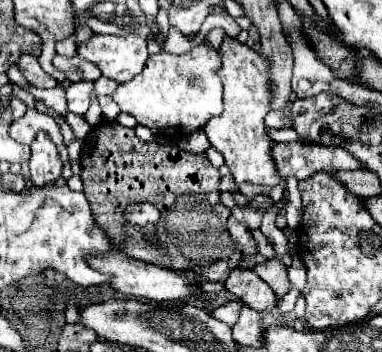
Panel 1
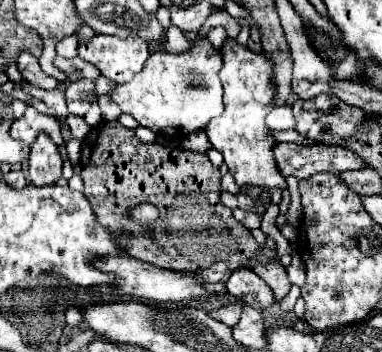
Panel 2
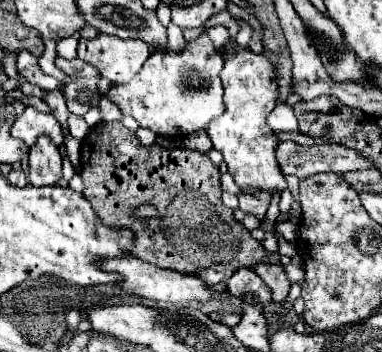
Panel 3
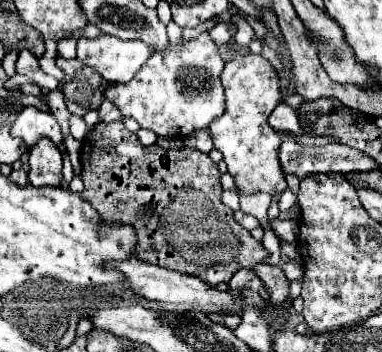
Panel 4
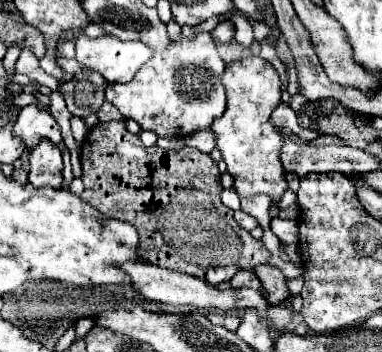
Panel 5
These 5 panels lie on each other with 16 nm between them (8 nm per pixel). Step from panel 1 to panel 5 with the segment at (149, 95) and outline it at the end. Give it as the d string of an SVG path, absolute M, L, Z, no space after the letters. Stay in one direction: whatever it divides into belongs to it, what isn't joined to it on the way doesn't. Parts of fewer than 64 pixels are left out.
M200 32L192 38L178 38L162 54L144 64L128 84L110 84L106 88L106 100L114 104L124 118L136 120L144 130L168 136L190 136L200 130L208 130L226 108L226 88L222 84L224 60L216 52L214 40L208 32Z

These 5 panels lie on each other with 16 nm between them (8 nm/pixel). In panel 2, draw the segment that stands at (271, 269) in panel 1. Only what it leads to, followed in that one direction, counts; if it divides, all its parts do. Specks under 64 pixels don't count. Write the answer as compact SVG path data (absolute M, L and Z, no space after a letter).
M268 262L266 266L254 266L252 270L272 288L276 302L280 302L290 292L290 280L282 262Z

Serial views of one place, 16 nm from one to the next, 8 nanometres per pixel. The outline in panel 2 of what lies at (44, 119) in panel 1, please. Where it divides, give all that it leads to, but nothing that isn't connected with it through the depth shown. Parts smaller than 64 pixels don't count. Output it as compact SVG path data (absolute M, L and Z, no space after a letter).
M28 106L23 116L14 120L14 124L10 128L10 136L31 146L38 134L48 134L56 146L64 144L61 126L55 117L48 114L40 114L36 108Z

